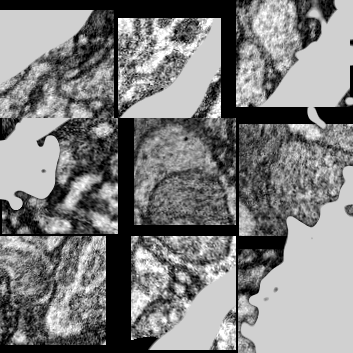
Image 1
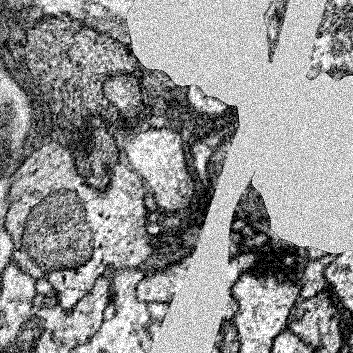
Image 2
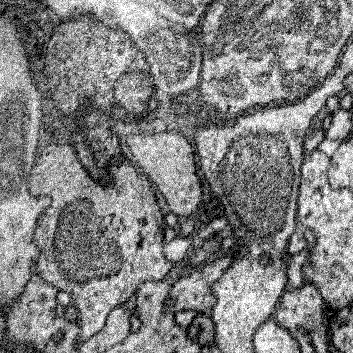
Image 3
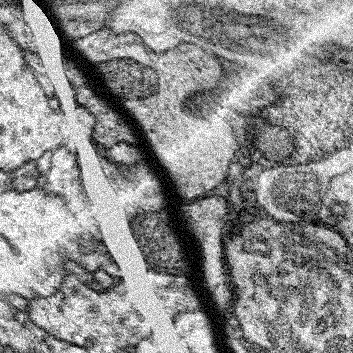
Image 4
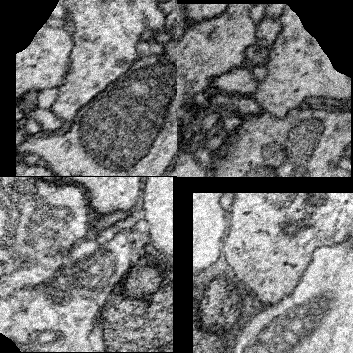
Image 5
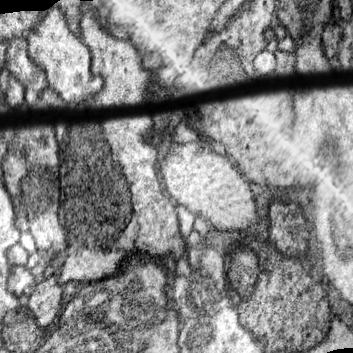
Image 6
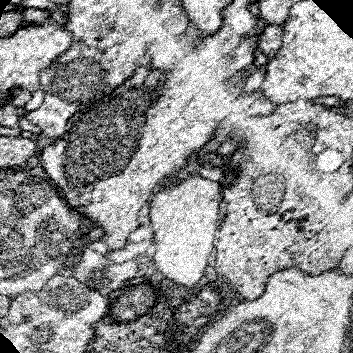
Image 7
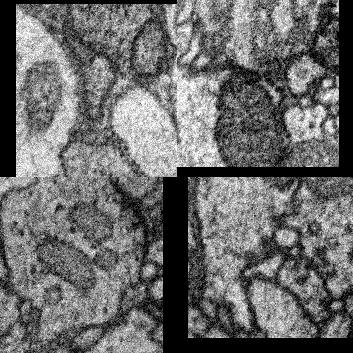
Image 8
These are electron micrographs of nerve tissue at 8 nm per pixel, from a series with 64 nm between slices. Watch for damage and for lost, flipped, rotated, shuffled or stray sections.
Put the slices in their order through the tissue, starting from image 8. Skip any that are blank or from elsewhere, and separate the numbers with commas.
8, 7, 6, 5, 4, 3, 2, 1

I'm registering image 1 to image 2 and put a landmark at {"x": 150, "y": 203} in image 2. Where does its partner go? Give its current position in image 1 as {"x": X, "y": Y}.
{"x": 266, "y": 70}

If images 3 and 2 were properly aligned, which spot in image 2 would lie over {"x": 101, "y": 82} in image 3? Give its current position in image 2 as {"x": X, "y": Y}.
{"x": 87, "y": 76}

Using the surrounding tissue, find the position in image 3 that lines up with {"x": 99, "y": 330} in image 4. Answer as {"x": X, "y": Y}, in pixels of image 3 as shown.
{"x": 348, "y": 239}

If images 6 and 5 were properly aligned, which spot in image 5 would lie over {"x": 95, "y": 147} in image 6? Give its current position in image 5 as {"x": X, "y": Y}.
{"x": 149, "y": 102}

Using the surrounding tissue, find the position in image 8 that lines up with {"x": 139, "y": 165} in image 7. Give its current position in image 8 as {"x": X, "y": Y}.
{"x": 207, "y": 150}

